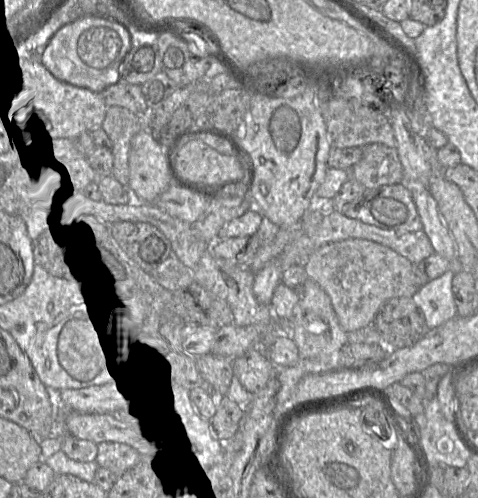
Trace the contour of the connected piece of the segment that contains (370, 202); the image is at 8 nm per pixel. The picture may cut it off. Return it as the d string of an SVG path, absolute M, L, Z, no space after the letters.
M405 177L404 181L399 184L366 189L342 213L349 218L398 233L411 233L422 229L422 222L412 192L406 185Z

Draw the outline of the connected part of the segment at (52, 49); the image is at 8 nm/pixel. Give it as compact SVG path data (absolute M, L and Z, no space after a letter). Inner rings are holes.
M83 14L54 34L43 51L41 62L56 79L101 93L120 81L119 66L132 47L131 36L131 31L115 17Z

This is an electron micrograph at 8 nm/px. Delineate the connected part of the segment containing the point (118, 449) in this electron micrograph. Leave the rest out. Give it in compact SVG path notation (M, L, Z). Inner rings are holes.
M102 442L97 444L96 463L117 479L132 467L139 465L140 458L125 444Z

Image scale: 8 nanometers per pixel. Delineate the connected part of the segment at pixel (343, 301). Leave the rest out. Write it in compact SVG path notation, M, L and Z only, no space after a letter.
M347 239L320 247L310 256L305 270L330 297L339 324L346 333L371 324L386 300L412 298L421 287L413 263L391 248L366 239Z

